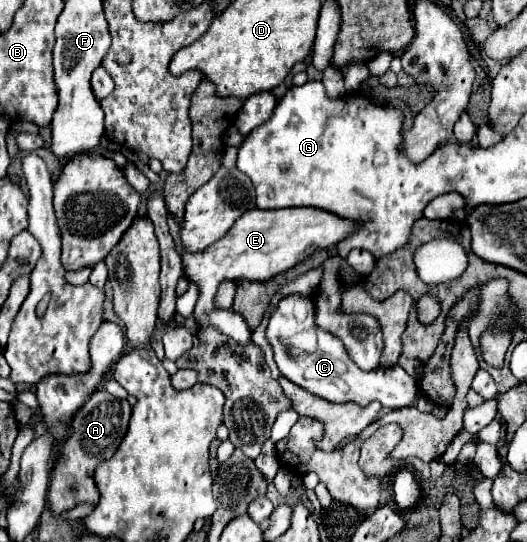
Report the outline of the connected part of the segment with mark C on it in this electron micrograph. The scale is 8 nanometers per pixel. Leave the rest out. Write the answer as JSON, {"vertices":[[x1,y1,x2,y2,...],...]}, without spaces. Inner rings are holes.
{"vertices":[[286,296,280,300,268,318,266,338,274,350,274,362,280,374,328,402,356,402,366,406,368,402,378,400,390,410,410,408,418,402,416,380,402,366,362,372,352,360,348,360,344,344,336,336,314,326,314,304,308,296]]}

